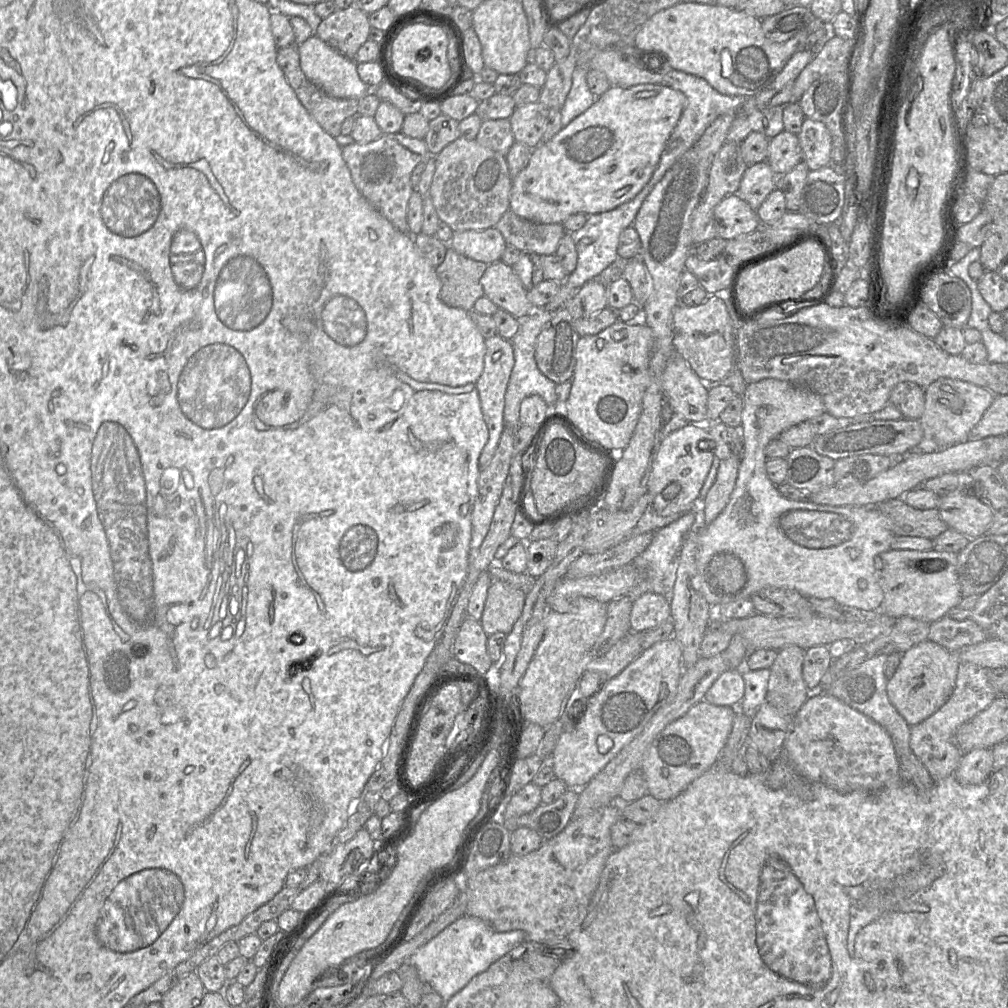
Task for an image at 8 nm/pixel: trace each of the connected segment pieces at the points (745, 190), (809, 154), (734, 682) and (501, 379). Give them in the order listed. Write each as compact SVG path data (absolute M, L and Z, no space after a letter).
M767 161L748 165L737 194L756 211L766 197L778 187L778 176Z
M805 118L797 136L803 162L809 171L819 170L831 164L832 139L829 130L822 122Z
M728 669L707 690L704 700L717 706L738 707L744 693L745 683L741 670Z
M496 334L485 339L485 346L486 352L484 355L483 370L475 383L475 387L478 390L481 412L488 429L488 440L478 458L479 471L484 470L489 465L504 430L503 410L505 392L514 366L513 348L510 340Z

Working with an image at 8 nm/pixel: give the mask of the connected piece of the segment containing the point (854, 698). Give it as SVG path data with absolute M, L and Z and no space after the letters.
M879 654L866 659L856 668L837 678L825 689L825 693L838 698L851 708L861 712L881 725L890 735L900 761L900 757L902 758L912 752L910 747L910 733L912 726L906 722L888 699L886 691L888 680L884 674L884 665L887 656L888 655L886 654Z

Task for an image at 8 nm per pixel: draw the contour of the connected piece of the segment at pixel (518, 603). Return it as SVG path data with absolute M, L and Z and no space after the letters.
M492 580L488 588L482 617L480 620L484 632L490 636L497 632L509 634L522 614L526 594L521 589L500 580Z

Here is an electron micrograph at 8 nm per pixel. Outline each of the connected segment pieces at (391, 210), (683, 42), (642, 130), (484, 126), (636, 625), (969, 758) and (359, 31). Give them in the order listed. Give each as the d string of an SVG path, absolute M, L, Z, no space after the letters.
M401 132L381 134L381 136L367 144L352 143L341 147L343 158L350 170L352 180L364 196L391 224L403 233L408 233L407 222L408 202L414 189L411 185L411 173L415 166L425 161L430 155L424 139L415 139L404 135Z
M679 2L678 4L661 10L649 18L642 26L635 32L634 45L642 52L655 52L657 58L665 57L671 68L674 70L682 71L692 74L706 80L715 90L727 96L736 97L754 97L756 94L764 89L770 87L771 83L775 80L777 75L782 71L788 60L797 52L803 51L808 48L808 33L799 32L790 40L783 43L772 42L767 39L763 33L761 20L738 9L731 9L720 5L702 4L696 2Z
M638 84L631 87L611 86L604 94L596 97L595 102L590 108L573 119L567 126L563 127L553 138L549 141L541 142L541 144L532 150L528 165L512 180L510 210L516 215L533 222L542 224L563 224L571 215L578 213L587 216L599 214L613 210L621 204L632 200L649 182L659 163L661 153L680 119L685 103L686 97L682 92L661 84Z
M509 119L483 120L475 140L504 157L516 141Z
M654 592L643 593L633 600L630 614L632 632L653 629L671 617L669 599Z
M981 748L963 755L953 775L963 785L977 785L983 783L990 776L992 770L991 748Z
M357 6L337 9L325 19L315 35L336 51L354 60L359 48L369 39L368 15Z

